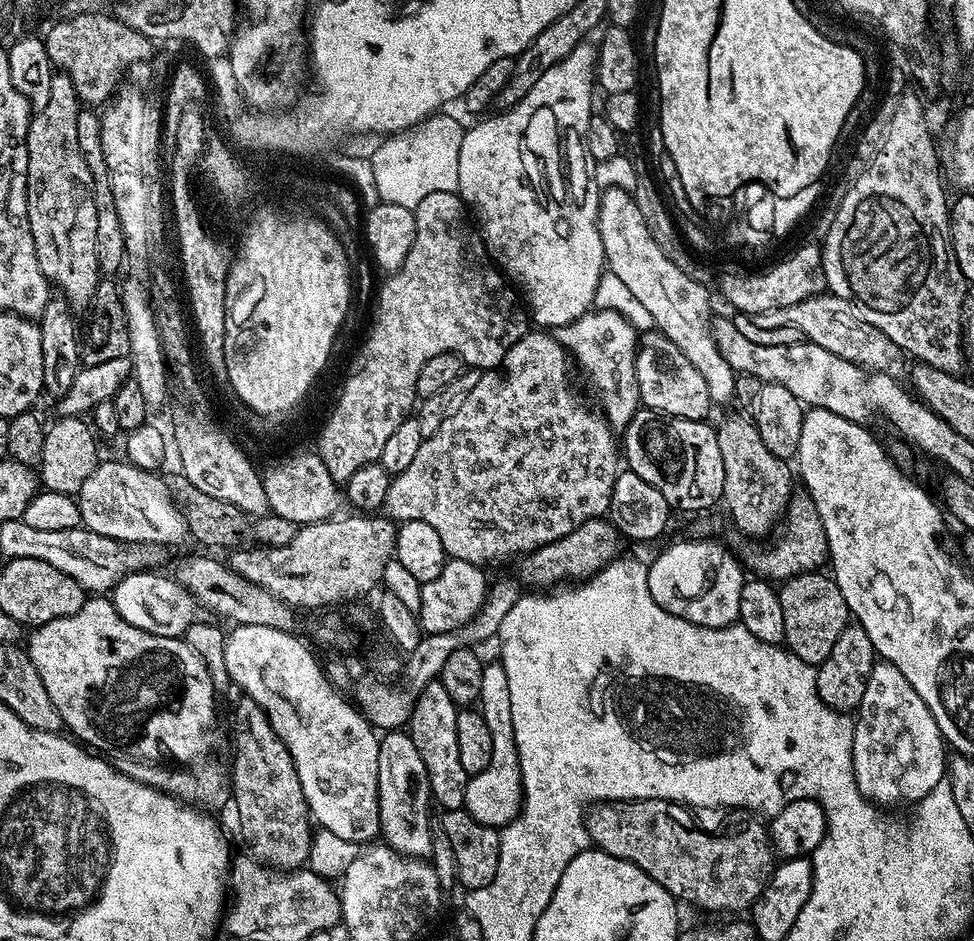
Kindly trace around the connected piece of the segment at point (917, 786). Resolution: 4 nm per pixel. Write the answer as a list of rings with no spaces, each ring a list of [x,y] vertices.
[[[877,662],[866,682],[866,694],[854,716],[852,762],[858,790],[877,806],[920,803],[946,776],[943,761],[946,741],[922,698],[902,678],[902,670],[887,662]]]

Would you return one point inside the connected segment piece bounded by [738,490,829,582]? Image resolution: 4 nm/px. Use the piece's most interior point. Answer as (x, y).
(797, 545)

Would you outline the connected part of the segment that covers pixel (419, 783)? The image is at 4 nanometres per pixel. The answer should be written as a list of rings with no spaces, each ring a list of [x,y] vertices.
[[[388,730],[380,736],[378,750],[378,814],[383,843],[403,856],[419,860],[431,854],[431,832],[434,820],[428,817],[428,804],[433,803],[426,766],[404,730]]]

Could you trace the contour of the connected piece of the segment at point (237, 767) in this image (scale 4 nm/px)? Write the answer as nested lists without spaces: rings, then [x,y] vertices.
[[[244,698],[241,701],[241,704],[236,708],[236,753],[232,756],[232,776],[230,772],[230,796],[236,799],[236,816],[240,819],[240,832],[244,835],[245,842],[252,847],[249,848],[251,855],[255,856],[261,864],[271,866],[281,872],[291,872],[307,865],[310,846],[312,845],[314,821],[308,814],[308,803],[302,794],[302,782],[298,782],[298,770],[294,770],[294,758],[290,758],[290,750],[286,750],[286,746],[280,741],[278,734],[274,734],[264,711],[252,700]]]

